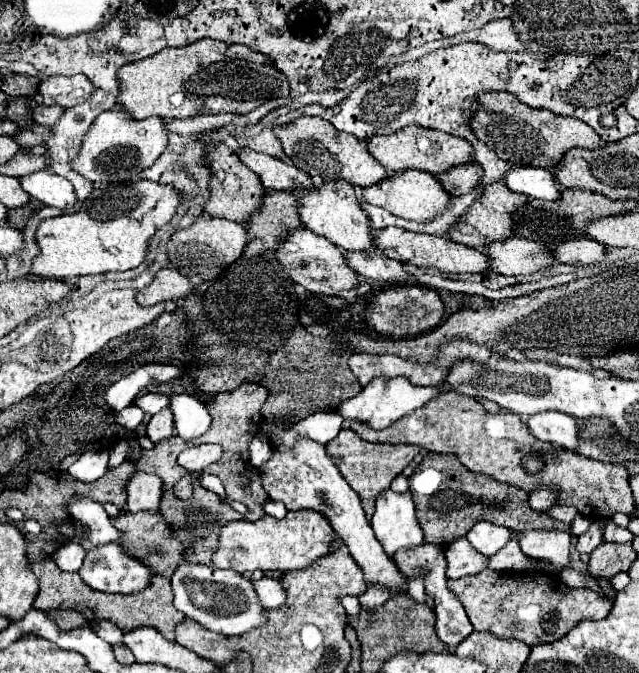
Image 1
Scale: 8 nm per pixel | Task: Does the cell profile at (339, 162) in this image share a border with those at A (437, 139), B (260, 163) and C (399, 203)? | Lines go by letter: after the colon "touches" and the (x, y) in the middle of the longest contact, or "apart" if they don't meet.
A: touches (376, 160)
B: touches (303, 171)
C: touches (377, 183)

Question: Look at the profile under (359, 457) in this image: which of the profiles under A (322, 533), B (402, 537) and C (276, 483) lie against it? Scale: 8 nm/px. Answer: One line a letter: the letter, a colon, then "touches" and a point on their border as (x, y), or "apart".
A: apart
B: touches (376, 500)
C: touches (346, 481)

